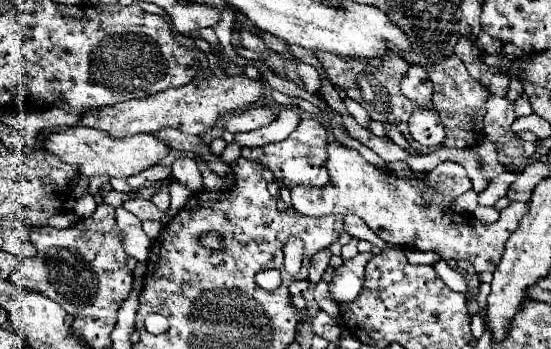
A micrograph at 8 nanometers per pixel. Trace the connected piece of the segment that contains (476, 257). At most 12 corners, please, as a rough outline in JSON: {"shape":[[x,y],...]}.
{"shape":[[328,144],[330,184],[292,188],[304,216],[356,214],[392,246],[494,272],[528,212],[452,212],[470,188],[442,162],[396,178]]}

